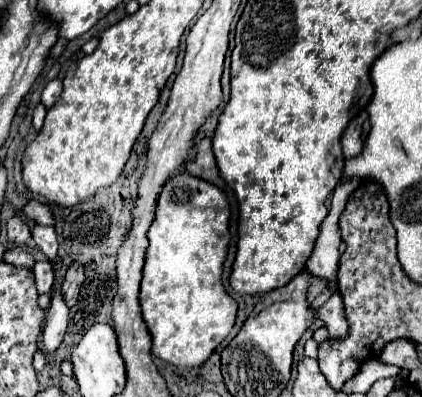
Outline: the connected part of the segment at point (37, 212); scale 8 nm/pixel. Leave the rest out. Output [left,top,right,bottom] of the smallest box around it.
[22,201,54,225]

